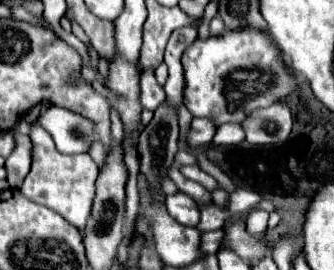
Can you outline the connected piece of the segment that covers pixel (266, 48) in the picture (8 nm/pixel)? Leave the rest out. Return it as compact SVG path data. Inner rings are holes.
M250 28L238 32L226 32L220 38L196 40L186 48L182 56L184 64L184 78L186 78L186 92L184 92L184 106L192 112L192 116L206 116L216 126L224 122L242 122L254 108L272 104L274 100L286 98L296 90L294 78L288 74L280 60L280 52L270 40L270 36L262 32L254 32ZM234 70L258 70L258 72L234 72ZM232 74L234 84L226 84L228 76ZM248 92L262 94L248 94Z

